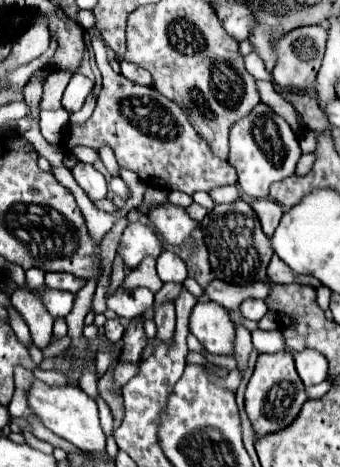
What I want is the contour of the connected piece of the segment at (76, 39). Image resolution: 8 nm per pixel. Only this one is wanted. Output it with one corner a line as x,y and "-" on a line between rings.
50,18
48,20
48,30
56,34
58,38
58,48
52,60
48,62
50,68
54,70
68,70
76,72
82,62
82,54
86,50
84,44
84,30
72,20
72,18

